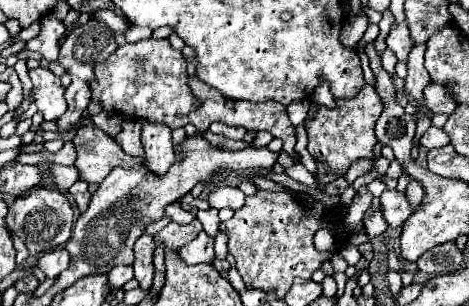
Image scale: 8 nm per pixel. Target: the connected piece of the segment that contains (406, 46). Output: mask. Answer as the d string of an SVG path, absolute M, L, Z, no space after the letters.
M406 22L392 24L392 30L386 38L386 44L396 54L396 58L400 62L408 62L408 54L414 48L414 42L410 42L410 32L406 30Z

